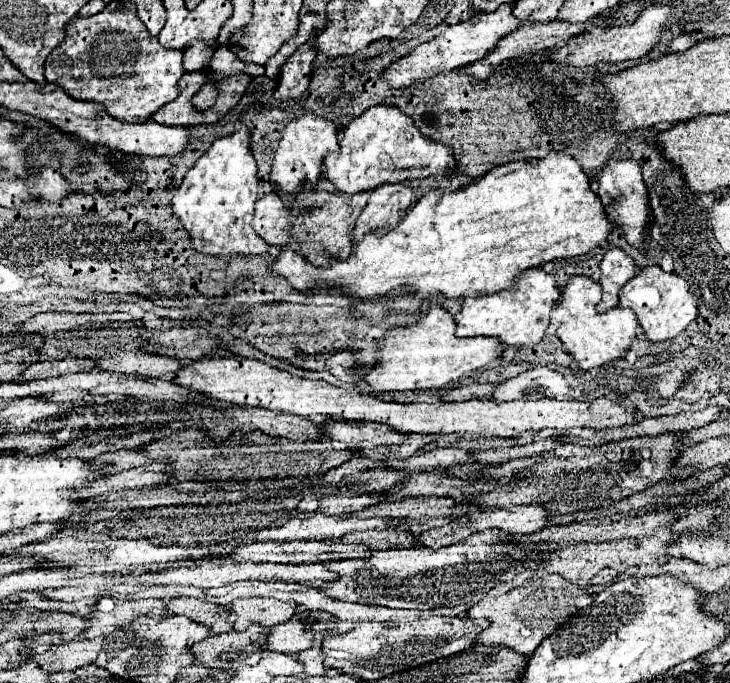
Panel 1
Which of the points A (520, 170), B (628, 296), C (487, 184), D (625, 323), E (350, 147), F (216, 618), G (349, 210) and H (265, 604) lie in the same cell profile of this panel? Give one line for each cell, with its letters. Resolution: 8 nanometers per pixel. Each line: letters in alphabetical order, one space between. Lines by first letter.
A C
B
D
E
F
G
H

